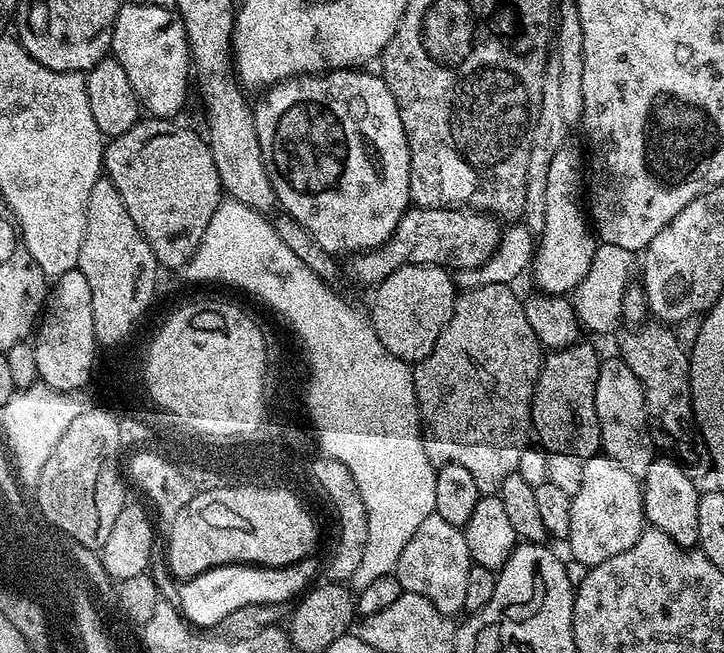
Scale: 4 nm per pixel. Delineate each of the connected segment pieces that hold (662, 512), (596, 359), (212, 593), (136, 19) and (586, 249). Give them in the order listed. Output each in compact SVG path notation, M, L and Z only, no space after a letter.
M667 454L653 455L650 466L642 478L642 491L645 521L651 527L662 530L662 534L674 538L678 546L695 549L699 538L698 504L702 492L697 481L692 480L690 474L686 474L683 464Z
M577 342L568 348L558 348L549 351L543 357L540 366L540 377L536 383L536 392L532 396L532 432L540 439L545 453L570 454L574 458L586 461L601 451L600 439L602 430L598 422L596 409L596 387L598 386L598 370L602 356L596 353L592 344Z
M312 558L299 560L297 564L286 564L283 568L265 568L251 564L223 564L221 568L211 568L209 572L192 577L196 584L185 579L179 585L179 589L184 591L184 603L178 606L179 611L188 608L183 619L188 621L191 616L196 616L196 626L207 630L239 607L291 601L291 596L299 597L313 583L311 580L316 576L314 561Z
M121 3L112 27L111 55L126 70L130 86L152 118L176 118L188 100L190 57L188 35L179 15L171 7Z
M565 146L554 154L546 177L546 226L538 233L538 243L530 265L541 293L560 298L575 292L586 278L596 256L598 240L586 211L586 160L576 148Z

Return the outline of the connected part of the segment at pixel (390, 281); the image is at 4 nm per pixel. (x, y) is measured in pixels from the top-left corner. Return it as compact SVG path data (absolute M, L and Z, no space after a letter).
M407 264L375 285L373 292L370 323L378 342L405 364L419 364L434 350L434 342L452 317L458 295L453 273L438 264Z

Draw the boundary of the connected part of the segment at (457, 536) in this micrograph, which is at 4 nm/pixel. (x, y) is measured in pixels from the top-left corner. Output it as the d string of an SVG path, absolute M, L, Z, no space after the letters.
M434 514L424 519L422 526L414 530L414 538L406 542L406 550L402 550L396 563L394 580L401 584L399 587L403 591L422 594L422 598L430 598L442 614L455 617L456 612L464 612L466 581L472 565L472 555L466 546L463 531L450 526L446 518Z

